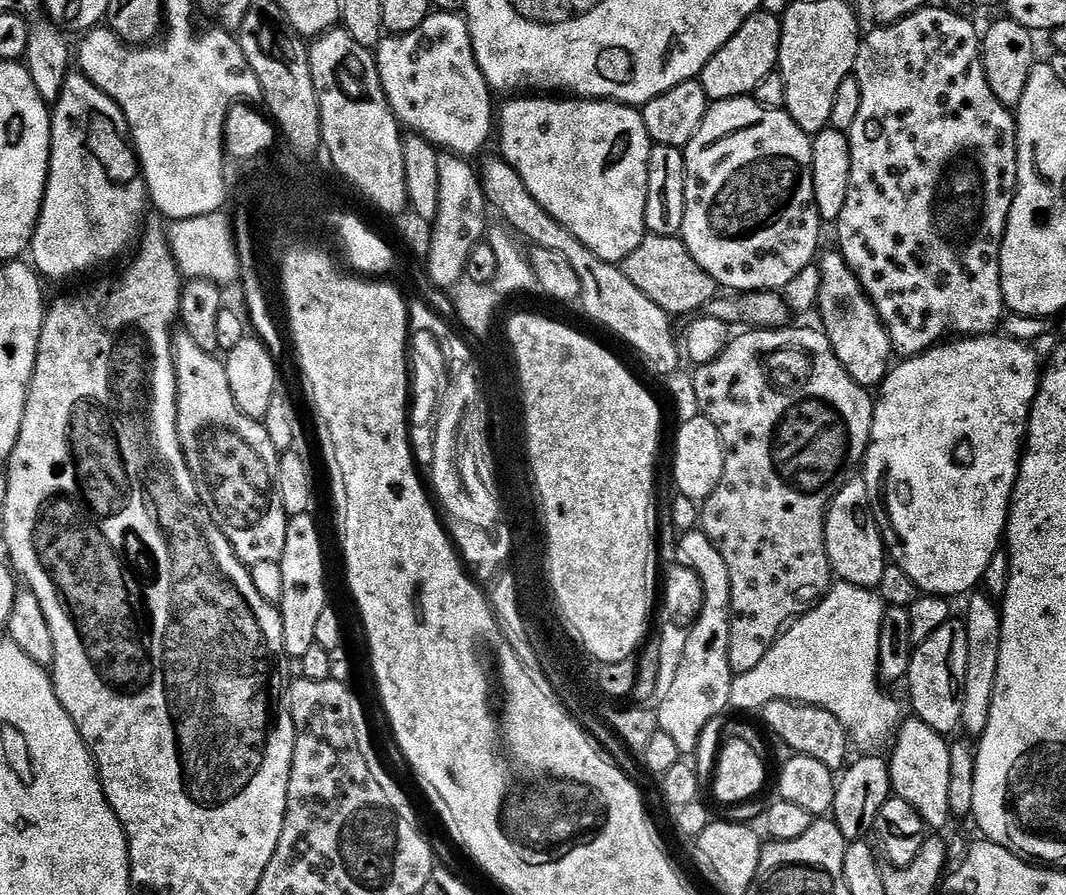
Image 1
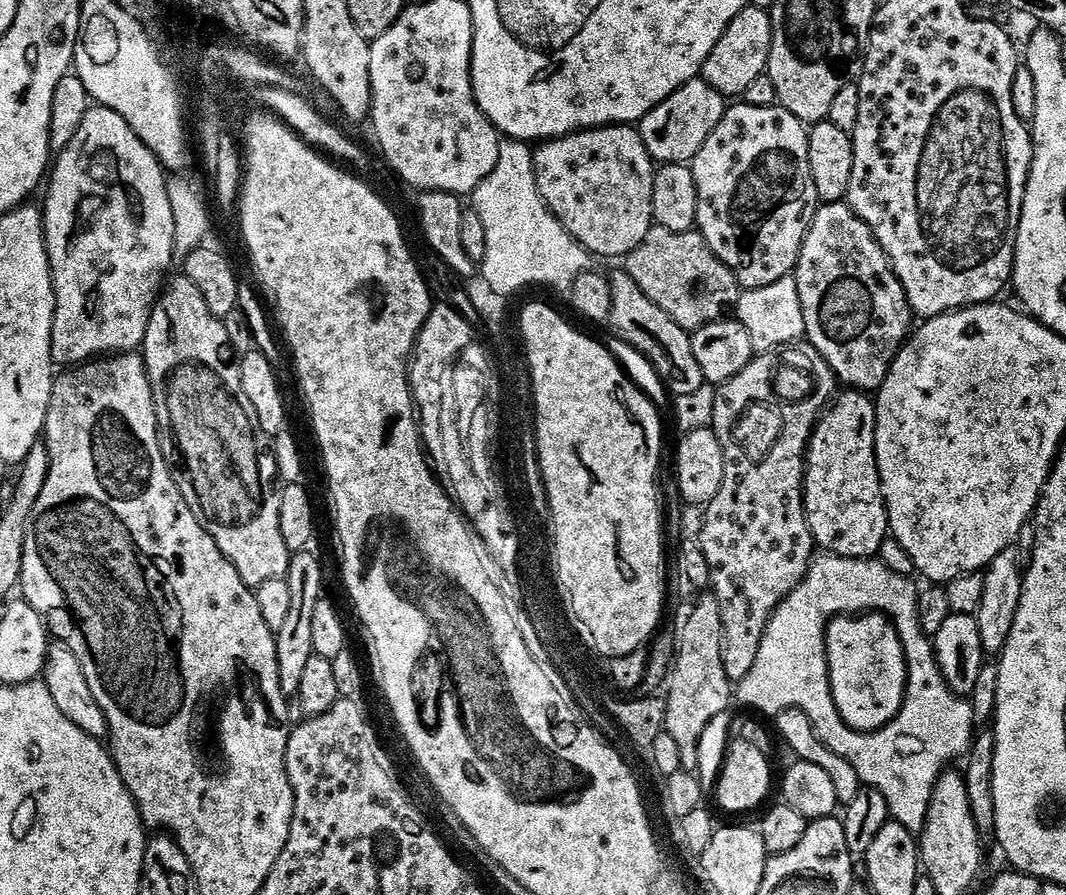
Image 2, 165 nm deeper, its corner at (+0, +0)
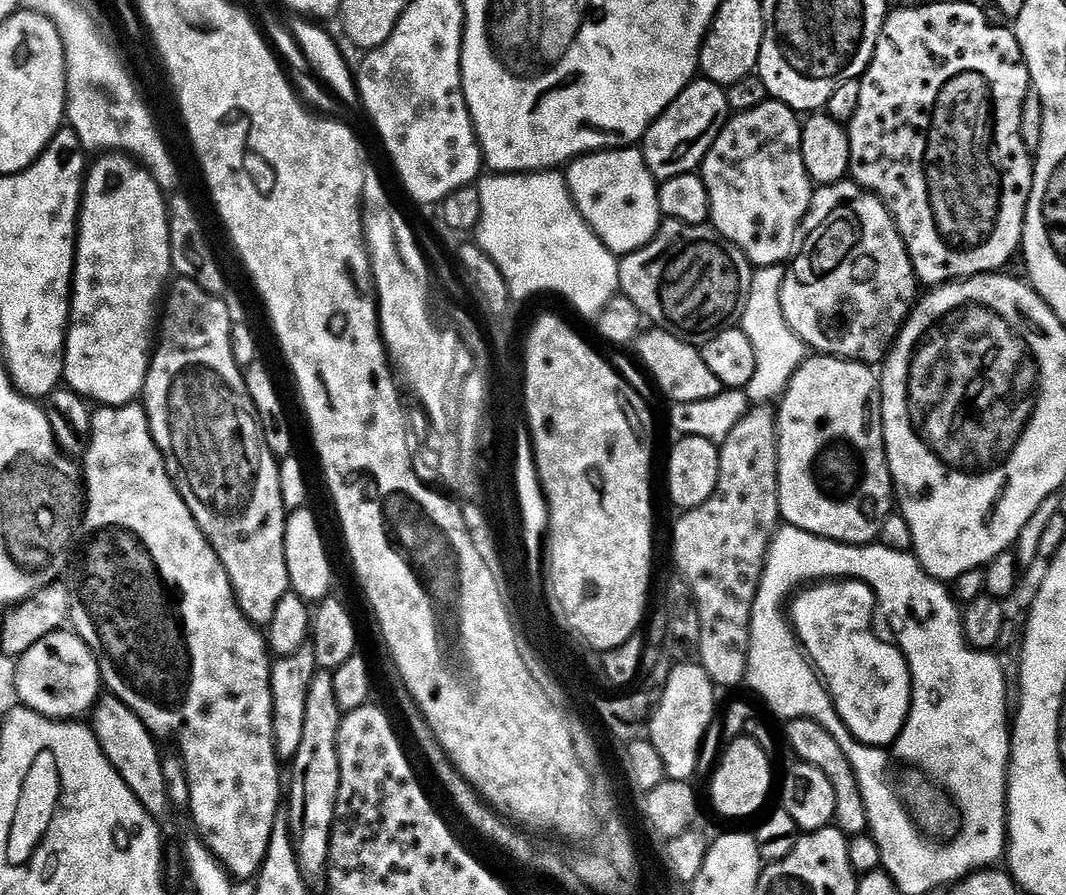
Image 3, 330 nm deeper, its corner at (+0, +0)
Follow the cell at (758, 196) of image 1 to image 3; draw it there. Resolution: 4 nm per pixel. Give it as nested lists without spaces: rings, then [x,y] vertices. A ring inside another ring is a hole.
[[[765,99],[765,104],[757,108],[748,108],[731,117],[724,129],[718,134],[714,146],[706,154],[700,165],[699,175],[704,177],[704,185],[710,198],[711,227],[722,238],[726,238],[748,259],[749,265],[764,270],[772,270],[792,251],[798,248],[796,231],[800,223],[805,223],[808,209],[814,203],[814,185],[808,176],[806,162],[802,158],[802,120],[790,106],[780,100]]]

